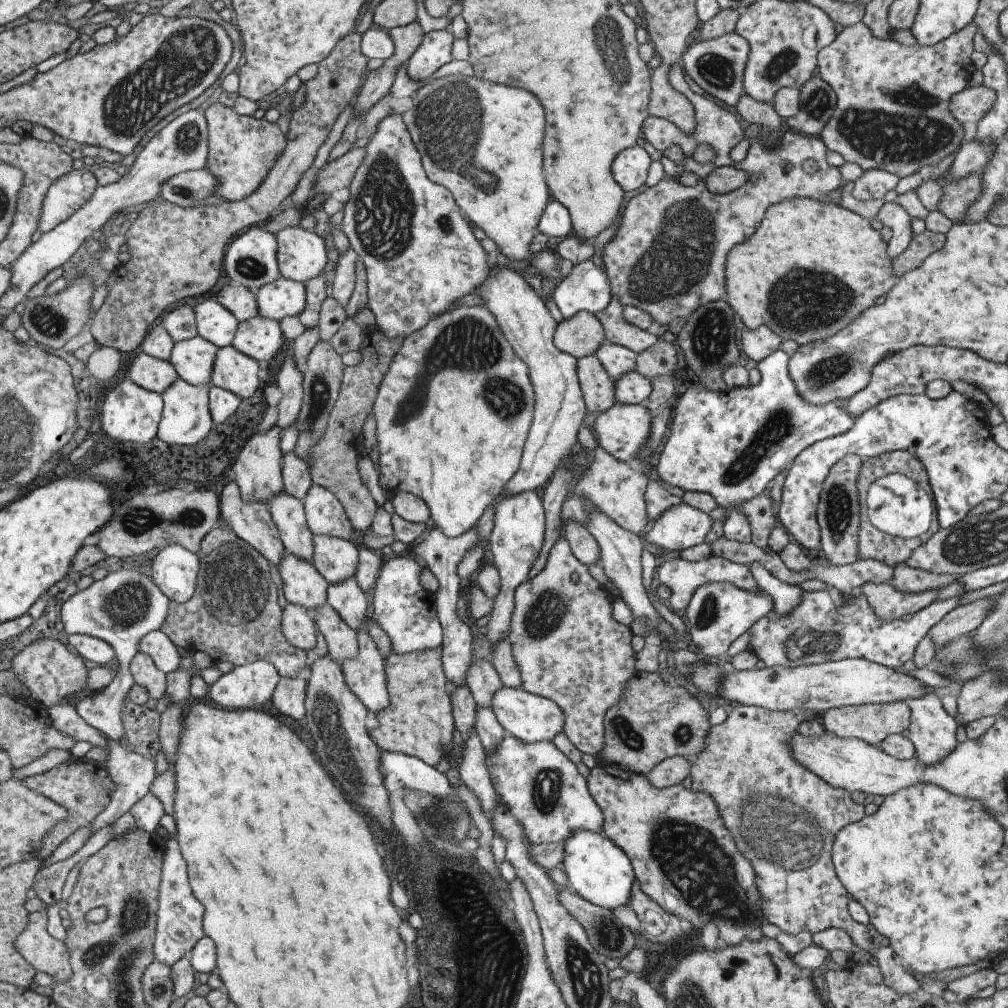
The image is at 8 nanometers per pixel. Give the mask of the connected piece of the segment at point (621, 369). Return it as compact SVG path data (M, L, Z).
M602 343L594 353L605 373L614 381L635 368L637 353L612 343Z

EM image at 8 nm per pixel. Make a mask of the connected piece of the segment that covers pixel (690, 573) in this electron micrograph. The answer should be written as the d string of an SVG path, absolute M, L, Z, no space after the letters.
M669 555L662 564L657 566L657 580L659 584L669 588L669 610L671 612L674 610L675 614L677 614L677 611L685 610L691 594L695 592L695 588L699 588L701 584L706 584L709 581L733 584L735 588L745 590L745 592L753 592L753 594L755 594L756 584L749 573L747 565L733 564L729 560L713 555L709 555L698 562L686 562L679 557L674 558L672 555Z

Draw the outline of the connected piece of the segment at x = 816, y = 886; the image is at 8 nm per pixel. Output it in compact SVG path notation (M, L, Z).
M733 706L724 722L718 726L710 726L705 746L689 768L689 786L693 792L707 792L707 796L711 794L711 800L715 800L724 828L733 836L737 850L750 863L754 873L754 886L761 898L761 910L769 923L785 934L804 931L813 935L827 928L839 928L849 936L856 950L865 950L875 958L886 986L899 994L917 992L919 984L899 966L893 950L873 946L866 926L858 924L849 916L847 904L850 898L836 878L831 863L833 838L847 824L865 817L863 806L852 802L846 791L826 784L825 780L809 772L807 766L803 768L791 756L793 752L789 748L789 742L797 734L797 726L803 720L818 717L819 714L811 710L769 711L755 706Z

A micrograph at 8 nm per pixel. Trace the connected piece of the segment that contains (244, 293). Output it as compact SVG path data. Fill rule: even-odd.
M225 284L217 294L217 302L227 310L238 323L258 315L255 295L239 284Z

